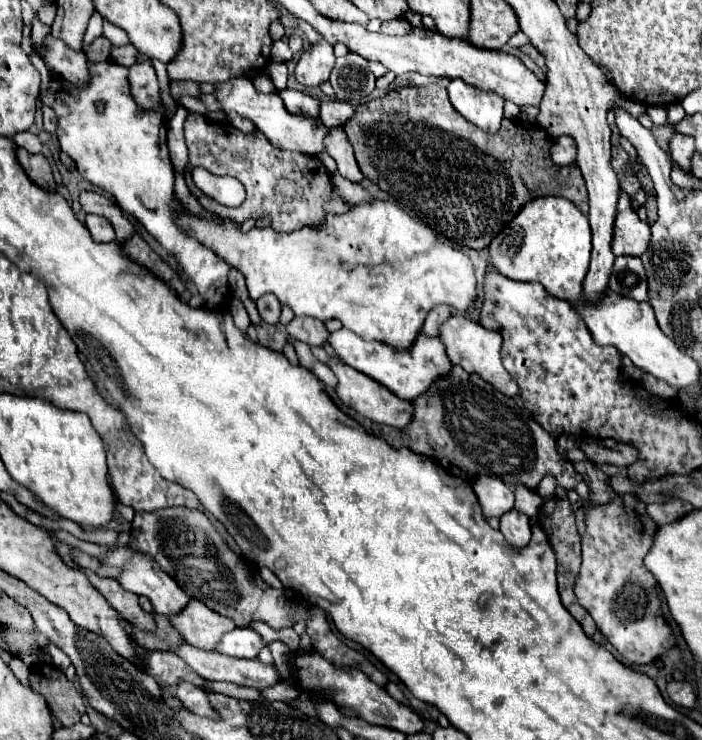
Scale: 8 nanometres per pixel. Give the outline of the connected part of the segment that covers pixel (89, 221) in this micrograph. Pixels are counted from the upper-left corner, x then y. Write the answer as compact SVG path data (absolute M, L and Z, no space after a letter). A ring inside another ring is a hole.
M86 215L86 227L92 233L94 241L114 241L114 227L108 219L100 217L100 215Z

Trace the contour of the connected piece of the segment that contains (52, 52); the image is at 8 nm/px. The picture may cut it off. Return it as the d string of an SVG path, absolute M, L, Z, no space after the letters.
M46 35L44 41L38 45L34 43L30 37L22 39L22 49L26 53L38 53L40 59L44 61L44 65L54 71L60 73L66 81L82 87L88 81L88 63L84 53L72 51L70 47L66 47L66 43L62 43L62 39L54 39L52 35Z

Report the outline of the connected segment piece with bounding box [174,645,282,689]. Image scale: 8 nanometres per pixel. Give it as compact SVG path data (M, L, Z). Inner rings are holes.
M180 645L174 653L208 681L228 681L254 689L266 689L282 681L278 669L274 665L264 665L260 659L234 659L192 645Z

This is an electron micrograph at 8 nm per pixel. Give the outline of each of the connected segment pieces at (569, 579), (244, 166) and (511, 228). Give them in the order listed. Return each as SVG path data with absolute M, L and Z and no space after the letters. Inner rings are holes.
M548 499L540 513L538 513L538 519L542 521L548 537L550 537L550 543L556 551L556 557L558 557L558 591L560 591L560 597L562 597L562 605L570 611L570 615L582 625L584 633L588 637L594 635L596 631L596 623L590 619L590 615L586 613L586 609L578 603L576 595L574 595L574 579L578 575L578 569L580 569L580 535L576 531L576 523L574 523L574 511L570 509L570 503L568 499Z
M188 113L184 123L184 137L188 145L188 163L184 171L186 185L190 193L200 201L200 205L210 213L228 215L238 223L244 223L248 217L260 219L268 215L272 219L272 229L290 233L306 225L316 227L322 223L326 213L340 215L352 207L348 201L332 193L332 173L316 157L276 149L260 131L254 131L254 135L242 133L226 123L212 123L202 115ZM194 167L204 167L218 177L236 177L246 187L244 203L238 209L230 209L204 195L192 181L190 171Z
M562 197L530 199L514 221L490 243L488 265L510 279L538 281L550 295L574 301L582 295L582 283L588 273L590 239L588 217L582 215L574 203Z

